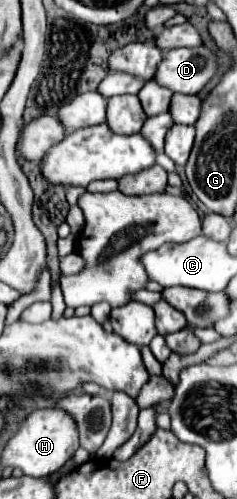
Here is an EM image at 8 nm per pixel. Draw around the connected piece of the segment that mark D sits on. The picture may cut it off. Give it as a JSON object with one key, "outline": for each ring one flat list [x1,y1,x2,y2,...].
{"outline":[[177,48,163,54,153,80,179,94,197,94,215,74,217,56,205,48]]}

